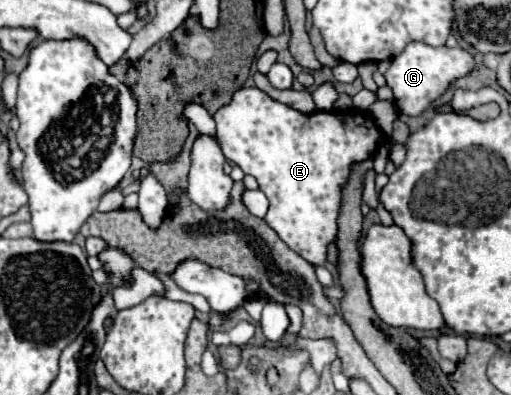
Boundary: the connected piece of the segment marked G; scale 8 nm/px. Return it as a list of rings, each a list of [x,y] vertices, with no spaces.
[[[409,44],[399,56],[393,58],[389,70],[385,72],[387,86],[395,94],[395,104],[401,114],[407,116],[419,116],[423,114],[435,100],[439,100],[447,88],[463,76],[469,76],[477,70],[477,62],[471,52],[455,46],[441,46],[441,48],[431,48],[429,44]]]

